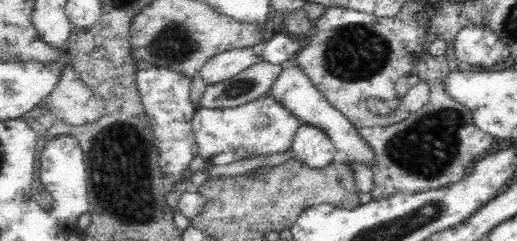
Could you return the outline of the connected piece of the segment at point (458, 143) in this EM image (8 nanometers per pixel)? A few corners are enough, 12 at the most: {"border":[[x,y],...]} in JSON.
{"border":[[426,48],[412,81],[428,103],[358,129],[376,150],[374,200],[464,177],[496,137],[446,90]]}

